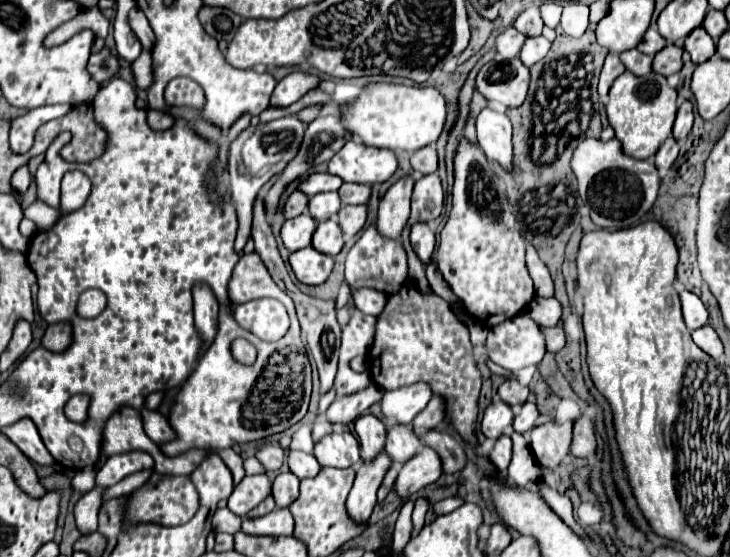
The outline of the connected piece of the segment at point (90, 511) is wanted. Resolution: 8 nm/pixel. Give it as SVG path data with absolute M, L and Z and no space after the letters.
M92 488L90 492L82 494L82 498L74 506L76 514L76 526L82 534L90 534L96 530L96 520L98 520L98 510L102 504L102 488Z

